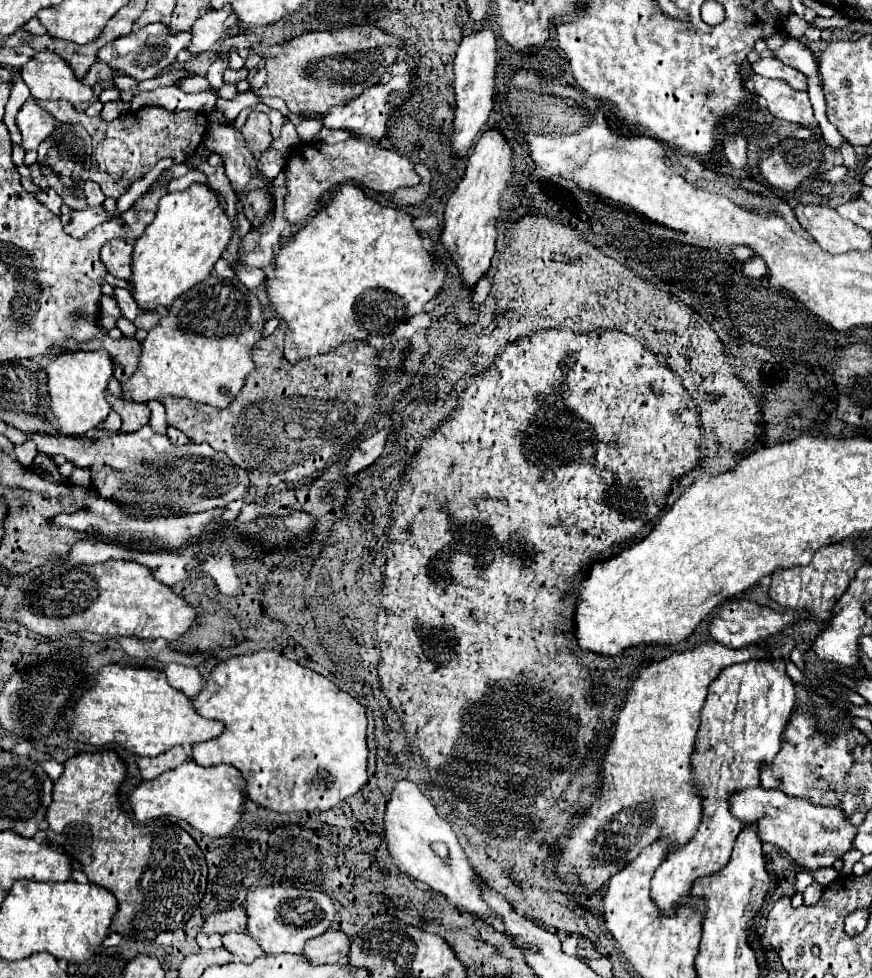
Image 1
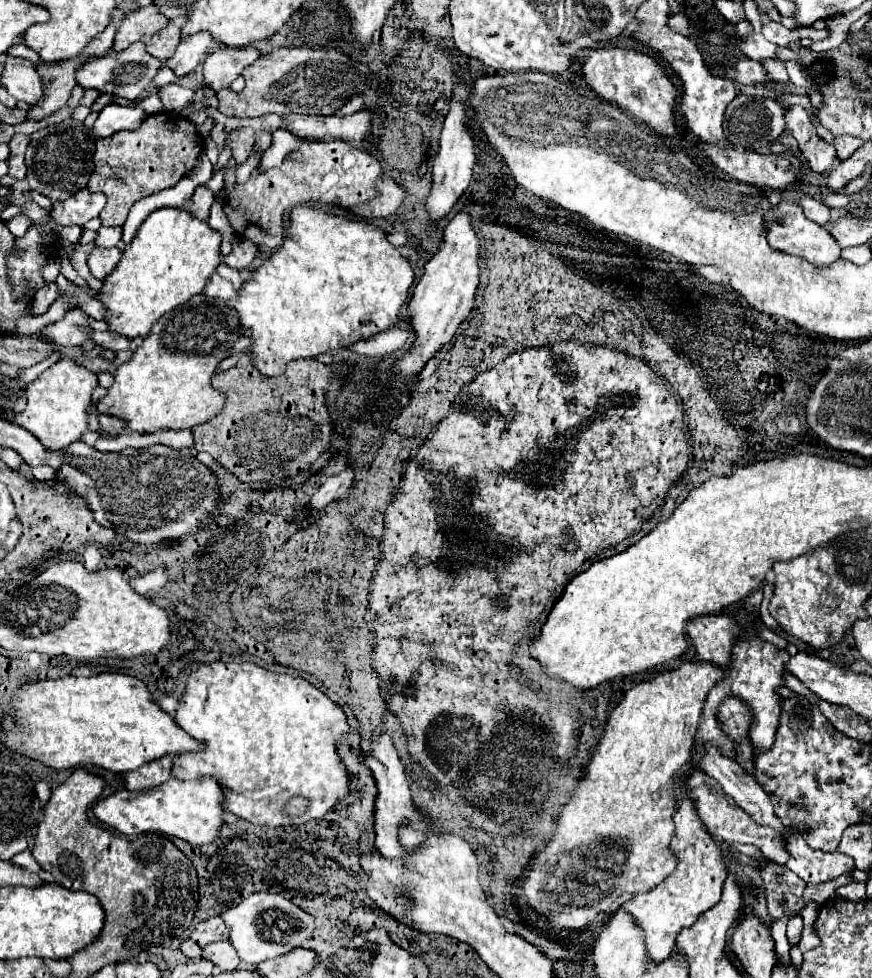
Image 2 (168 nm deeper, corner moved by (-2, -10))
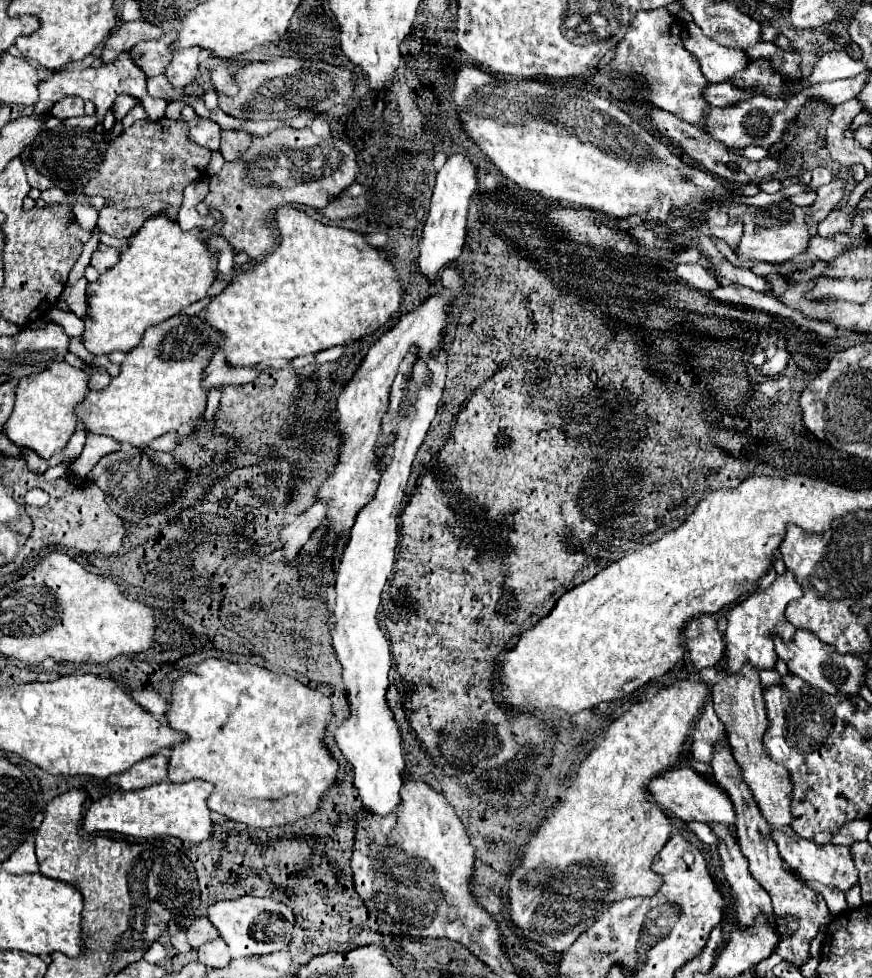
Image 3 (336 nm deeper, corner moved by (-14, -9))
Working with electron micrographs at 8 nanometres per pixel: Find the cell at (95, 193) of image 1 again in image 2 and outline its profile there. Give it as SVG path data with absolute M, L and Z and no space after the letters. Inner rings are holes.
M87 188L79 190L65 202L55 202L51 210L51 218L55 218L61 226L85 226L91 218L97 218L105 206L103 192L89 192Z

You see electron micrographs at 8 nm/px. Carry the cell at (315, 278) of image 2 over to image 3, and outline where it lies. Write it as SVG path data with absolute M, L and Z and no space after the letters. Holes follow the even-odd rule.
M291 205L279 207L271 215L271 221L277 229L277 249L267 253L251 269L235 275L203 309L205 321L223 333L221 351L231 365L257 365L267 359L291 361L299 355L345 345L387 325L397 315L403 301L403 287L397 281L397 271L379 249L365 243L361 233L325 225Z

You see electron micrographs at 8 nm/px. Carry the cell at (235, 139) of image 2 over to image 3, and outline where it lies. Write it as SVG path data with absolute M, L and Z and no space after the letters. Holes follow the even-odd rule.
M221 131L221 145L219 151L225 157L225 161L235 161L237 155L241 155L251 143L251 135L245 131Z

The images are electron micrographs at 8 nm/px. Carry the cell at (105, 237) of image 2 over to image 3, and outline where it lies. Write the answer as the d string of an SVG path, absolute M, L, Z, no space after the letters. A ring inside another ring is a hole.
M82 277L73 285L66 285L62 293L62 299L65 300L70 310L81 319L87 315L86 287L88 281Z

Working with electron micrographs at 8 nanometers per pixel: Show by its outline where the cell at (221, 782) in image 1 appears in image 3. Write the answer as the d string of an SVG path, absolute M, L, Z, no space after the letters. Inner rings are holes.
M193 779L187 783L155 783L151 787L139 791L115 791L99 801L93 801L83 817L83 831L85 833L121 833L135 839L153 839L153 837L177 837L181 841L201 843L209 839L213 831L211 811L207 807L207 797L211 795L213 785L201 779Z

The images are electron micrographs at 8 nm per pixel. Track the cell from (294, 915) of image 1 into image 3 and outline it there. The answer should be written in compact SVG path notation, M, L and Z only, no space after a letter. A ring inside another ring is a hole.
M239 897L231 901L217 901L207 909L207 919L219 931L219 937L227 941L231 957L251 957L275 951L285 951L285 935L291 935L293 913L281 901L271 897Z

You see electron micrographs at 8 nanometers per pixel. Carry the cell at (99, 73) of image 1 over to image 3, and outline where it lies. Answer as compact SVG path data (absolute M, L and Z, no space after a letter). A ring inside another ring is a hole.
M63 97L55 107L53 107L53 117L59 119L69 119L69 117L81 117L83 115L83 99L79 97Z

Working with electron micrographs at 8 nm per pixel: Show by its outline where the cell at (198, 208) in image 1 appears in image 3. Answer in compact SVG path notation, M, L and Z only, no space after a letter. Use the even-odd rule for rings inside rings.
M159 215L147 219L143 227L129 239L129 247L121 251L119 261L99 275L99 281L87 285L87 317L81 341L93 355L111 351L129 351L139 345L147 327L157 325L183 307L205 299L217 267L217 259L209 253L199 237L201 229L181 231L177 223Z

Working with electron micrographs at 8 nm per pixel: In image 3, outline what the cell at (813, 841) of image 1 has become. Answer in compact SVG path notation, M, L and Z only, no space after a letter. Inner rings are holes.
M675 765L667 773L661 773L661 777L651 779L649 793L657 805L661 805L663 811L683 819L683 821L703 821L703 823L721 823L731 829L735 835L735 809L729 801L727 793L717 783L707 783L699 773L695 773L687 765Z

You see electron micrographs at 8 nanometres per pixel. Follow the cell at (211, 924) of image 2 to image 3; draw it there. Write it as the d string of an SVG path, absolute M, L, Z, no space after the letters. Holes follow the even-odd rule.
M195 917L191 925L185 929L185 935L187 935L187 943L191 945L191 949L197 949L199 945L219 937L217 929L209 923L207 917Z

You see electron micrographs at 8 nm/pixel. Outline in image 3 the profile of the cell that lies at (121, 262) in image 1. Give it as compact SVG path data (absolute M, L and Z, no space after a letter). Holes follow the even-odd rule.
M99 243L97 249L95 249L95 253L93 253L93 257L91 257L91 267L95 267L99 273L105 273L117 261L119 261L119 249Z

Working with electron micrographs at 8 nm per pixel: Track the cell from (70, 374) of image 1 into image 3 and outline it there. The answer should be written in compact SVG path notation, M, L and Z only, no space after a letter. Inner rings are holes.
M63 361L53 363L41 373L27 375L15 387L13 411L3 425L3 433L7 435L7 439L11 439L11 443L19 445L21 449L31 449L39 457L49 459L55 451L63 449L67 445L67 439L75 433L75 405L83 401L87 391L87 373Z

